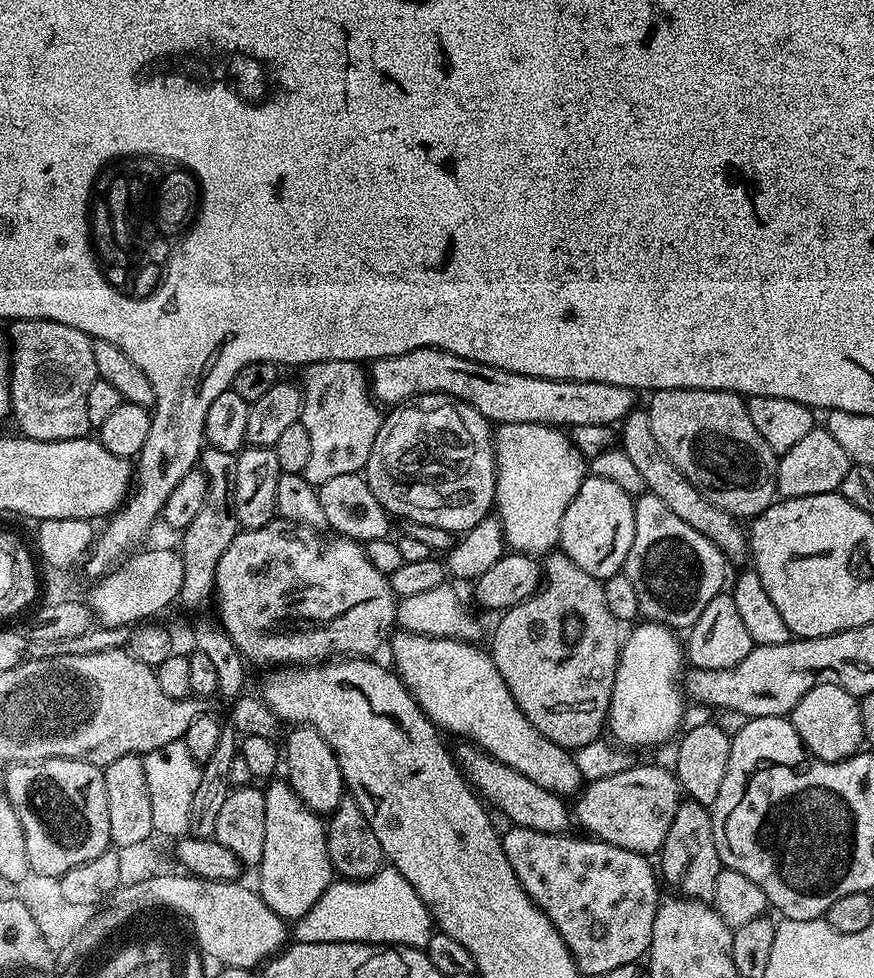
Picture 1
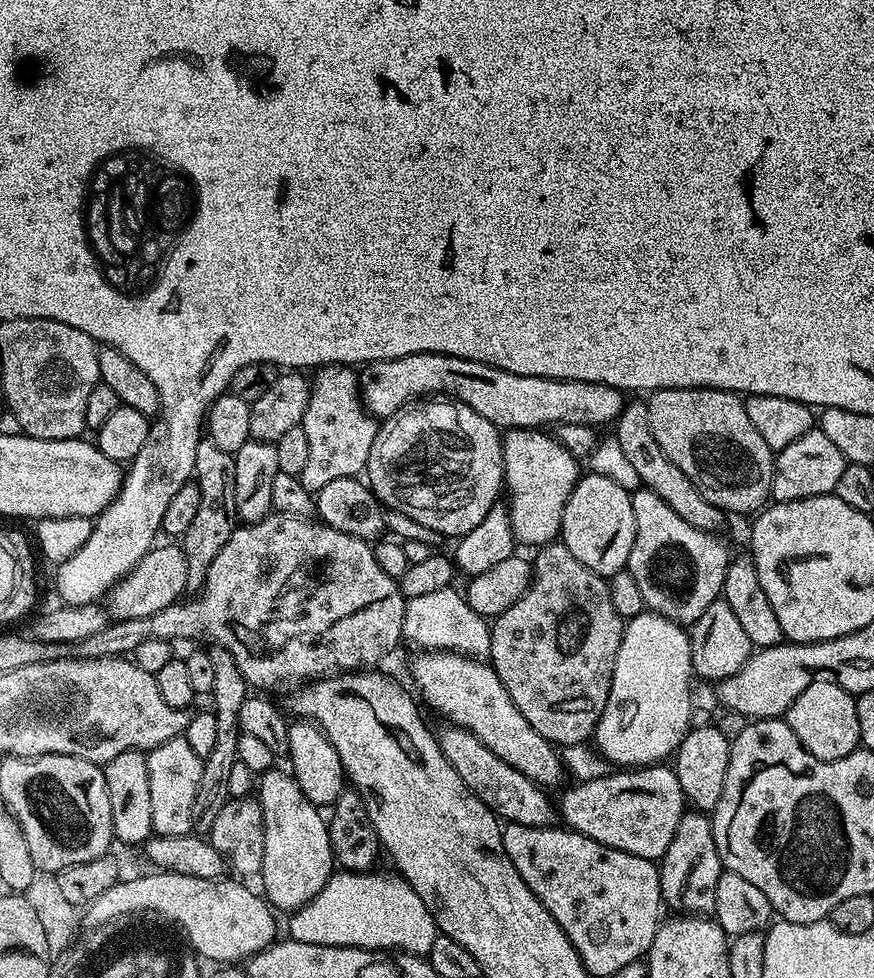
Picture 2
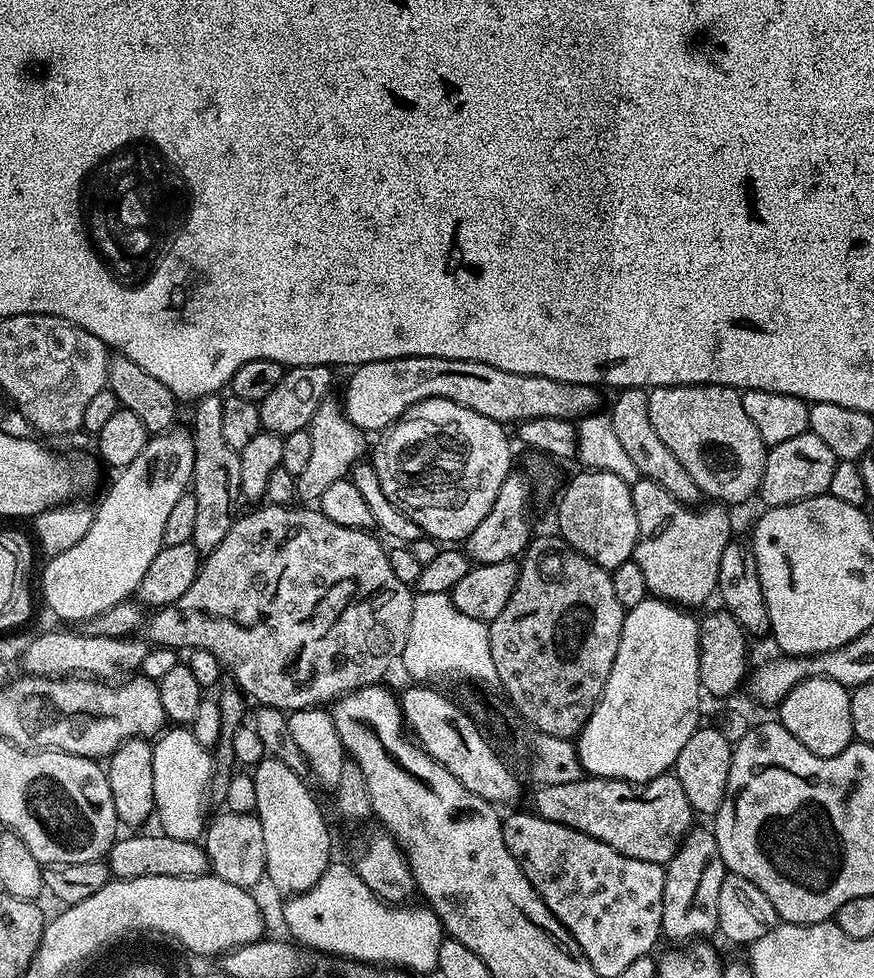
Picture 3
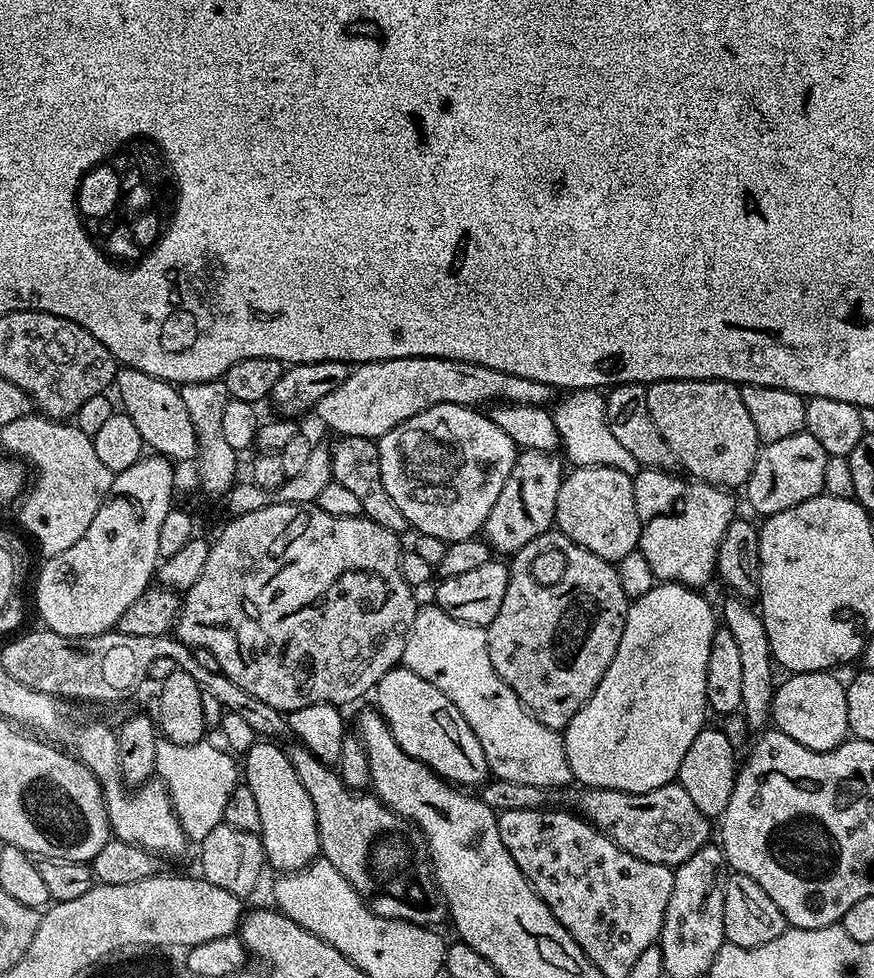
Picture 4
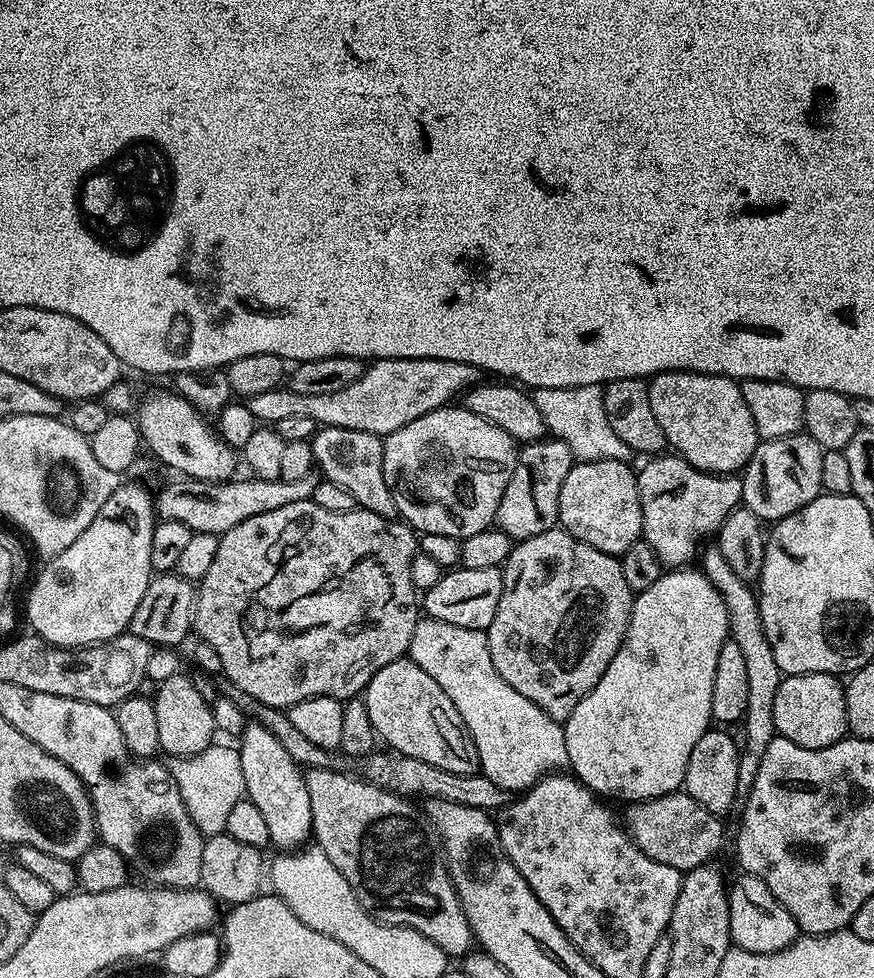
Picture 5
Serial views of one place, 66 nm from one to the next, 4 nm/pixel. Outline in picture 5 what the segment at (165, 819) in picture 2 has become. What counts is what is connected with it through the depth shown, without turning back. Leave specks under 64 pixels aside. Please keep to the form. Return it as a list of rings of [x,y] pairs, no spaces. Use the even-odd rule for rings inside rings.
[[[213,742],[198,754],[173,759],[170,771],[178,786],[178,794],[182,794],[182,802],[186,802],[186,810],[194,826],[198,826],[205,838],[221,835],[225,831],[230,810],[246,796],[239,751],[235,747],[227,748],[220,742]]]

